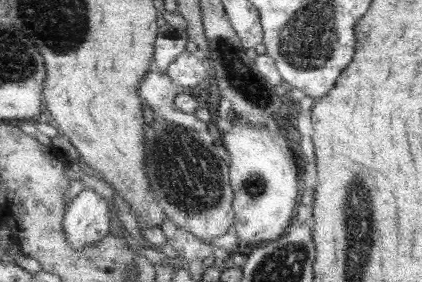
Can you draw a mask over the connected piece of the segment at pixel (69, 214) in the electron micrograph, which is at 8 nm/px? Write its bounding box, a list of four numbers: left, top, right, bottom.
[64,186,112,250]

